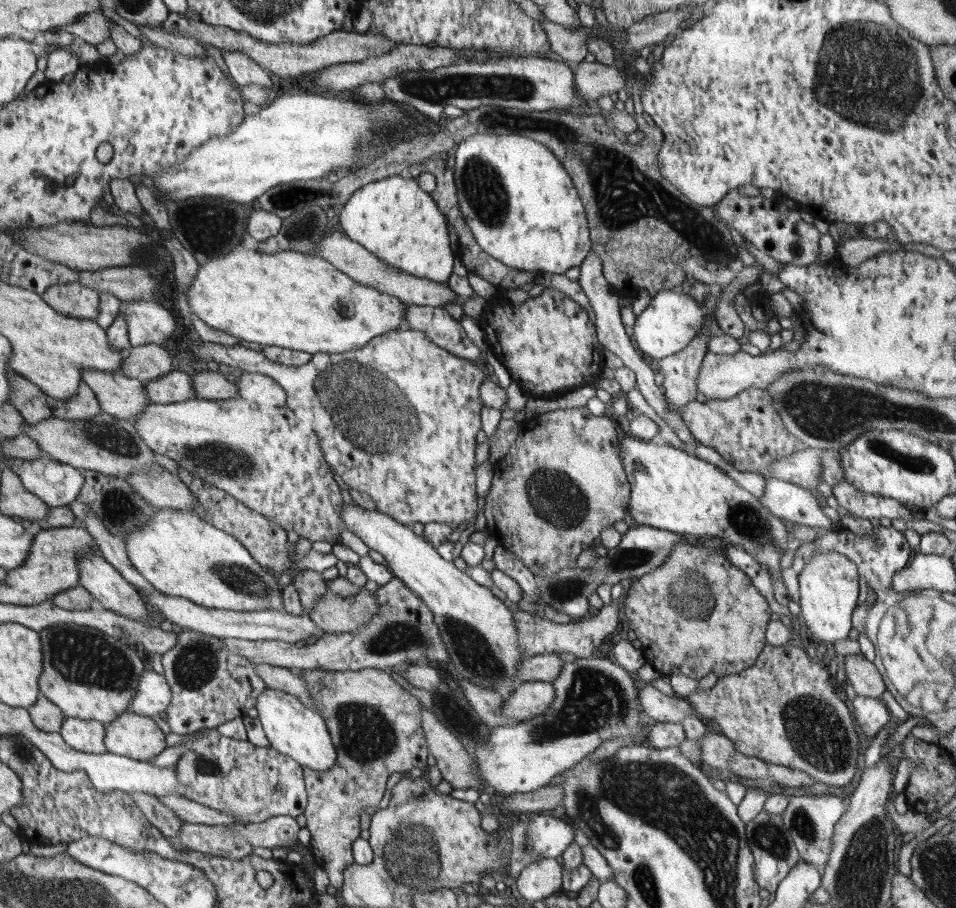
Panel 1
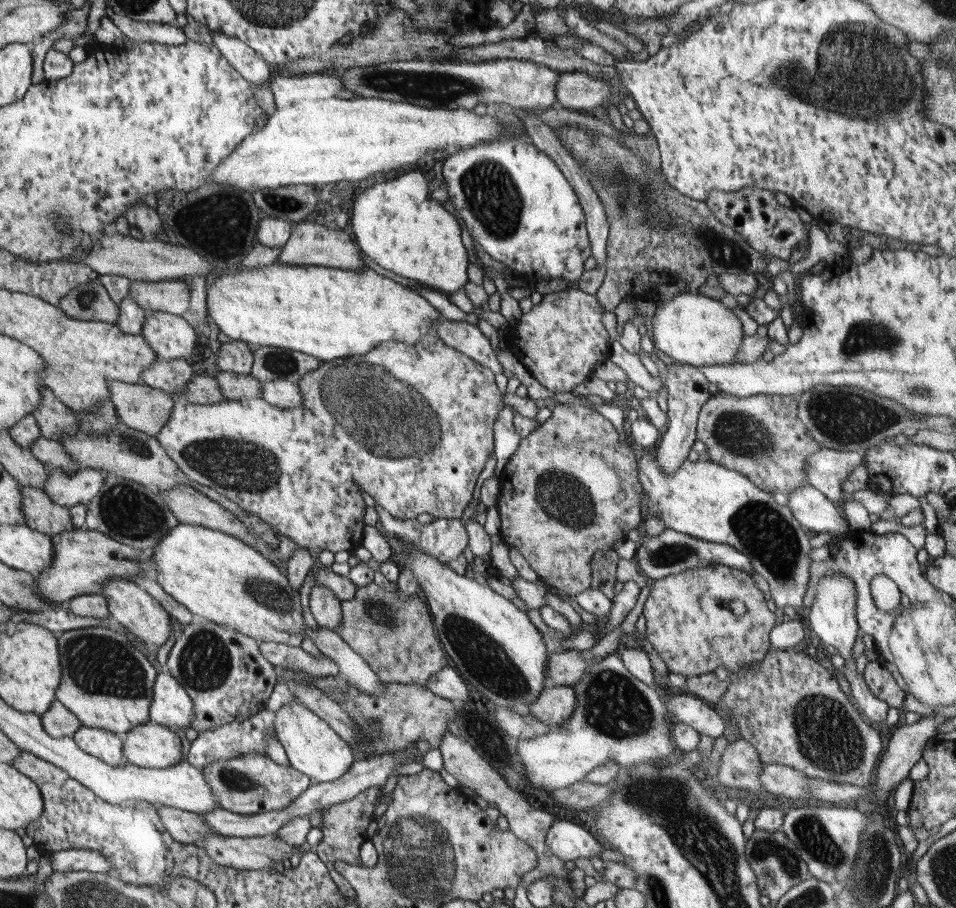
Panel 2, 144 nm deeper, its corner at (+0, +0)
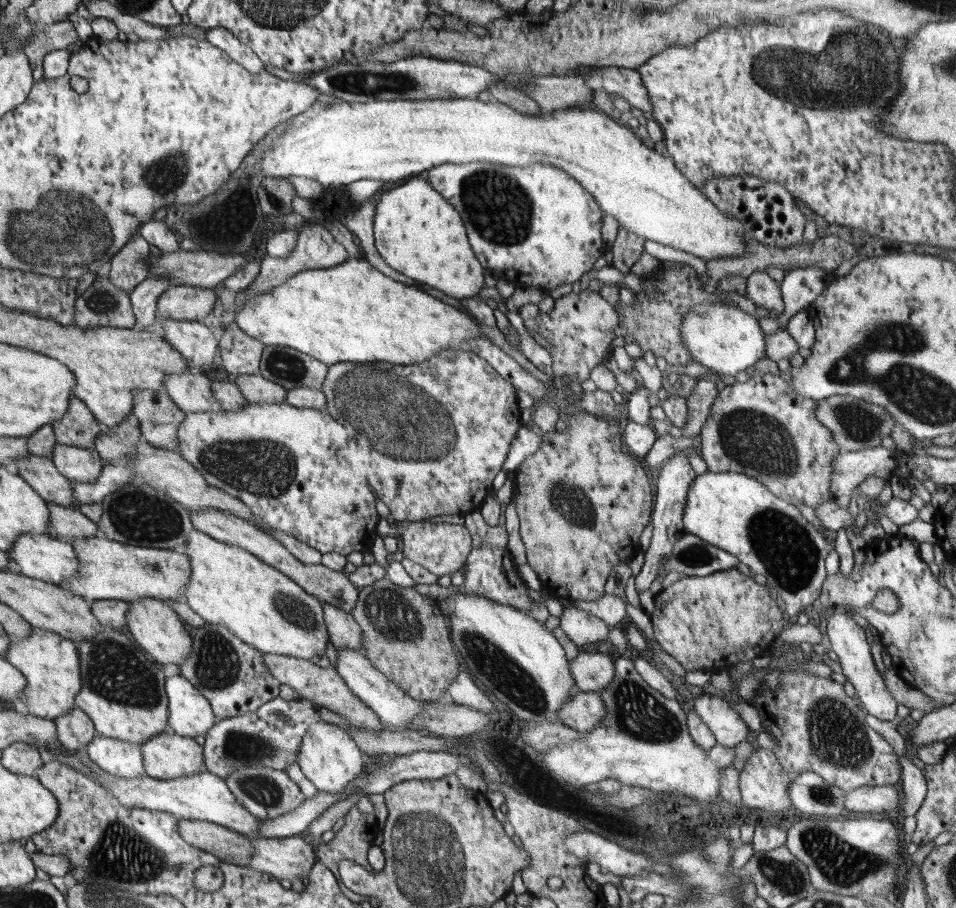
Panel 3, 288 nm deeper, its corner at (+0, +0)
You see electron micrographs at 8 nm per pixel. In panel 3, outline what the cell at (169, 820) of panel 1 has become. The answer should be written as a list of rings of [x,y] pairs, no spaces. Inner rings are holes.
[[[179,818],[179,834],[187,844],[207,850],[209,854],[215,854],[219,860],[235,862],[241,868],[249,864],[255,852],[255,846],[249,842],[249,838],[229,828],[211,824],[207,820]]]

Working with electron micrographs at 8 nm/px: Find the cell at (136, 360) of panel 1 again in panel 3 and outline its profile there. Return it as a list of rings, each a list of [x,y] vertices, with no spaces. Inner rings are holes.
[[[181,372],[165,378],[163,388],[169,398],[179,406],[179,410],[187,412],[223,412],[221,404],[211,392],[211,382],[203,376],[203,372]]]

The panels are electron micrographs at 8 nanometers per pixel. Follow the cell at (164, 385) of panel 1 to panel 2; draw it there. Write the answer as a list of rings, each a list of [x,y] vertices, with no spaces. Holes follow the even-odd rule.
[[[197,376],[187,384],[185,390],[169,394],[171,400],[183,402],[183,404],[219,404],[225,400],[221,394],[221,388],[215,378],[209,376]]]

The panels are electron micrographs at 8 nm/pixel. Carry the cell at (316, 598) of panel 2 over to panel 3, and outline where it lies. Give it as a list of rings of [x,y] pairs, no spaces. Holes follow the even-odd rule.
[[[323,604],[323,618],[327,622],[327,634],[335,648],[351,648],[363,652],[363,630],[355,618],[333,606]]]

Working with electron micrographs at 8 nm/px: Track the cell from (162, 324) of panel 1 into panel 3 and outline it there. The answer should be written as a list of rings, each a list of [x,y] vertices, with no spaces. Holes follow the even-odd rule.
[[[161,318],[165,328],[165,340],[187,360],[193,370],[211,368],[215,354],[219,352],[219,340],[213,338],[211,328],[205,322],[179,322],[173,318]]]

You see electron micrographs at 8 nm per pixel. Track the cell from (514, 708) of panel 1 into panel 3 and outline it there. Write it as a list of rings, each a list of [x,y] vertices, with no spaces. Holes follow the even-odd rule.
[[[577,692],[567,698],[567,704],[559,710],[561,724],[577,730],[579,734],[589,732],[601,724],[605,718],[605,704],[597,692]]]

